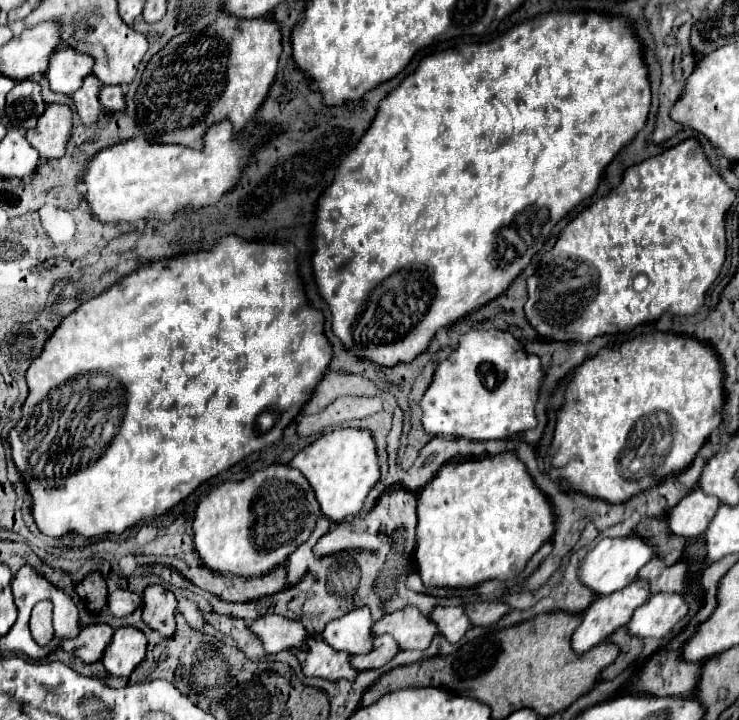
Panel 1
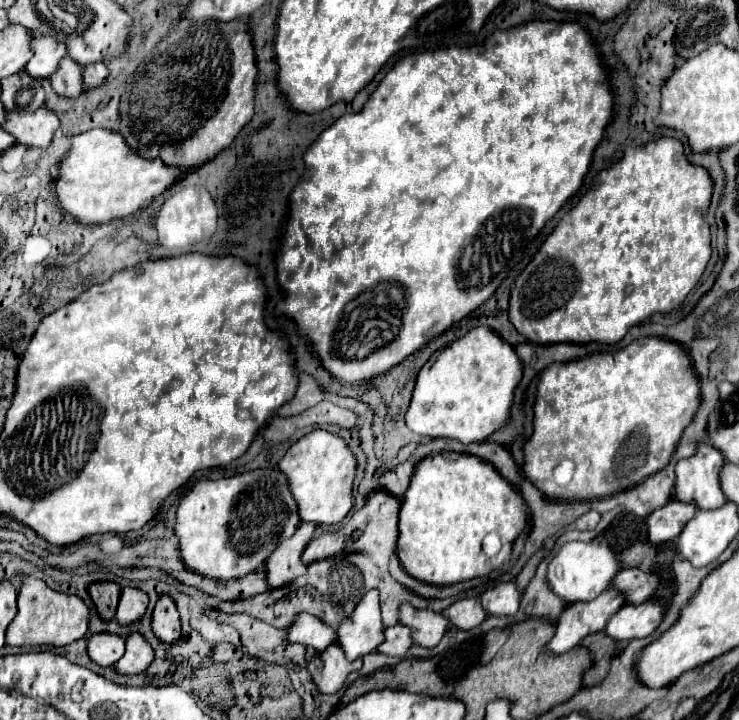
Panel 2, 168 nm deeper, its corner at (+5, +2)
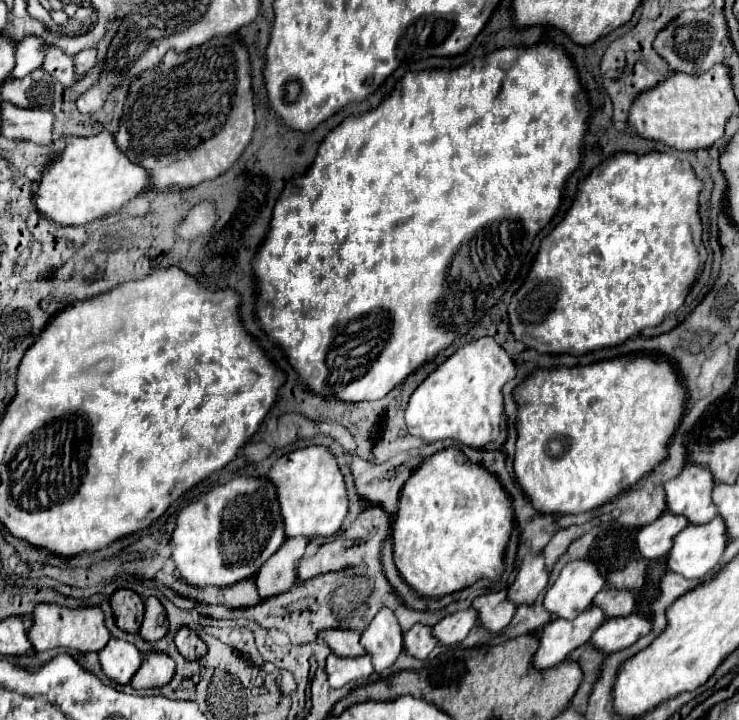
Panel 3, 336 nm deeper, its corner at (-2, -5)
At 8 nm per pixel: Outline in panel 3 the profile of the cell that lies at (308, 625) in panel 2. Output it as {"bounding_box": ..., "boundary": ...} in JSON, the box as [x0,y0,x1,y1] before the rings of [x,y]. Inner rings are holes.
{"bounding_box":[319,629,367,657],"boundary":[[[327,629],[319,637],[327,641],[327,645],[331,647],[331,651],[335,655],[361,657],[361,655],[367,653],[365,647],[359,643],[361,633],[357,633],[357,631],[351,631],[351,629]]]}

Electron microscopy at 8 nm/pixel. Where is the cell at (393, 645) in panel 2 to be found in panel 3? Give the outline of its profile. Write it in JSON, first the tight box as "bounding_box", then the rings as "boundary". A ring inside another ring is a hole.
{"bounding_box":[405,625,439,659],"boundary":[[[415,625],[411,631],[405,633],[405,647],[407,653],[415,659],[427,659],[427,655],[435,649],[439,641],[431,635],[431,627],[427,625]]]}

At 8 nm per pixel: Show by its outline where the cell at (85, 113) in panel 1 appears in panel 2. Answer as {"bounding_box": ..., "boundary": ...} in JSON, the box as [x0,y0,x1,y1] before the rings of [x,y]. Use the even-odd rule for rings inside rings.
{"bounding_box":[50,58,84,98],"boundary":[[[64,58],[60,64],[60,72],[50,78],[50,84],[58,96],[64,98],[80,98],[84,92],[84,82],[82,82],[82,66],[76,64],[72,58]]]}

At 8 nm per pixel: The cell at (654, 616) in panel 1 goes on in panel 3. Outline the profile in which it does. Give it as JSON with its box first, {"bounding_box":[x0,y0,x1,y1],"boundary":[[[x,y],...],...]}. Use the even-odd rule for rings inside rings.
{"bounding_box":[589,613,651,655],"boundary":[[[637,613],[627,617],[611,617],[593,631],[589,643],[609,655],[633,645],[639,637],[647,635],[647,631],[651,631],[651,623]]]}

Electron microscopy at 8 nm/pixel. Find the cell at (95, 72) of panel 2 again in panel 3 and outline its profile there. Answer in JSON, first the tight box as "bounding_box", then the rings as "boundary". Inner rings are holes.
{"bounding_box":[73,49,97,79],"boundary":[[[83,49],[73,57],[73,61],[75,61],[75,73],[81,79],[97,63],[97,51],[95,49]]]}

